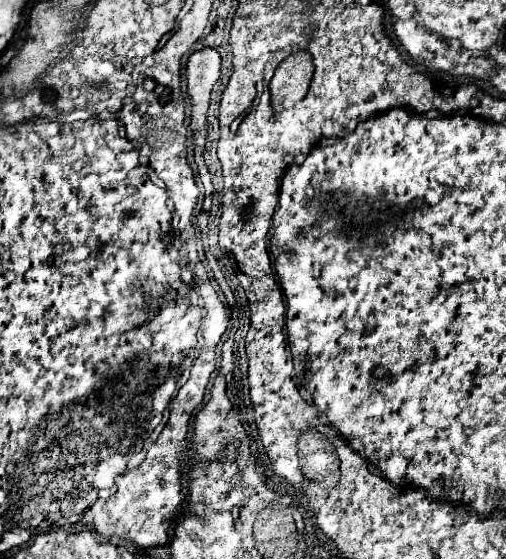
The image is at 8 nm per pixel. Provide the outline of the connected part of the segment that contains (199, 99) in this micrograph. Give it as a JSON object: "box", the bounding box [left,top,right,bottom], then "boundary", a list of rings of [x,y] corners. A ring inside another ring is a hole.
{"box":[185,48,221,164],"boundary":[[[203,48],[195,50],[189,56],[185,74],[187,74],[187,92],[193,102],[191,112],[191,128],[195,132],[195,164],[203,162],[203,148],[207,142],[207,108],[209,108],[209,94],[213,84],[219,80],[219,68],[221,68],[221,56],[215,48]]]}

